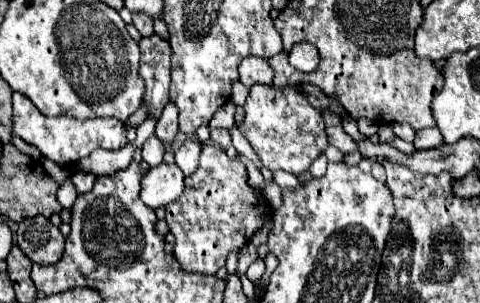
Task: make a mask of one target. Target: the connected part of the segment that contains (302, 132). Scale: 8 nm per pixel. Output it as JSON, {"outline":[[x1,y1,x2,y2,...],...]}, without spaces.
{"outline":[[254,84,246,98,244,110,246,116,238,130,252,144,262,164,272,172,286,170,298,176,300,172,306,172,310,164,328,148,322,112,308,102,300,86,274,88,266,84]]}

